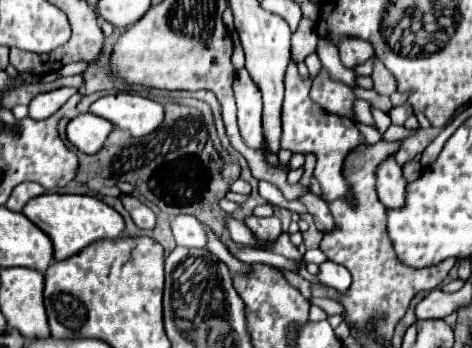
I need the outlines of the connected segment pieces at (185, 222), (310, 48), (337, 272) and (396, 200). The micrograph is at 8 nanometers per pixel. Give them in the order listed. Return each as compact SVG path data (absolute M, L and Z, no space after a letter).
M174 215L170 221L174 239L178 245L186 247L204 247L206 245L206 235L200 225L200 221L192 215Z
M302 18L298 31L292 35L292 55L294 59L304 61L306 55L316 51L316 43L318 43L318 33L316 33L316 25L310 19Z
M326 259L324 263L320 263L318 281L334 287L338 291L346 291L346 287L350 287L350 271L346 271L346 267L342 267L340 263Z
M390 155L376 167L376 191L378 199L386 207L402 207L406 181L402 179L402 169Z

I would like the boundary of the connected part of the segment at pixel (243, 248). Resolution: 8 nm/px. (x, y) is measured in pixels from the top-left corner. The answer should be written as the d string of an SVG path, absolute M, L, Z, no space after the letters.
M224 239L224 243L228 245L230 253L244 263L266 263L266 265L272 265L272 267L282 267L282 269L286 267L290 271L296 271L296 265L292 261L284 259L282 255L262 251L262 249L254 249L254 247L248 247L248 245L240 245L240 243L234 243L232 239Z

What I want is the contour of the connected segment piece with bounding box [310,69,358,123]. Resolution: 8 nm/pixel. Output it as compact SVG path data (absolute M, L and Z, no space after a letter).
M322 69L312 79L312 91L310 97L320 105L326 107L326 111L344 117L350 117L354 123L358 122L352 111L355 96L352 89L340 81L332 81L326 69Z

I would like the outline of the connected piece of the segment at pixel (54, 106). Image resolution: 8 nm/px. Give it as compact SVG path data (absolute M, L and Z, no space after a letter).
M60 87L48 93L36 95L28 105L28 117L32 119L46 119L52 113L56 113L72 95L76 93L74 87Z

